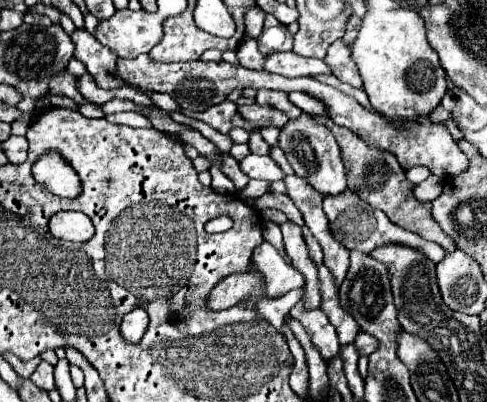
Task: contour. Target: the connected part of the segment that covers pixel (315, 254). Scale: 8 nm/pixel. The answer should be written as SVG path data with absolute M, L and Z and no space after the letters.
M306 225L302 227L302 235L304 235L304 241L306 241L306 245L308 245L310 259L314 261L314 265L316 265L316 267L320 267L320 265L322 265L322 249L320 249L318 241L314 239L314 235L310 233L310 229L308 229Z

